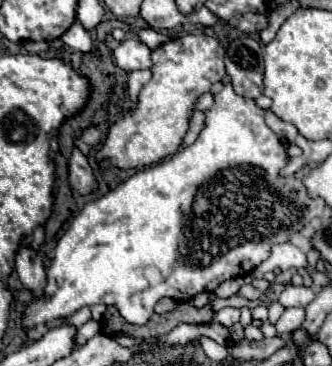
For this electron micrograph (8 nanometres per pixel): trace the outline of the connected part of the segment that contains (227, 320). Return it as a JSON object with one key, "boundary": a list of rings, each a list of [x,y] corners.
{"boundary":[[[227,307],[215,313],[214,319],[211,322],[220,323],[229,328],[239,322],[241,310],[233,307]]]}

